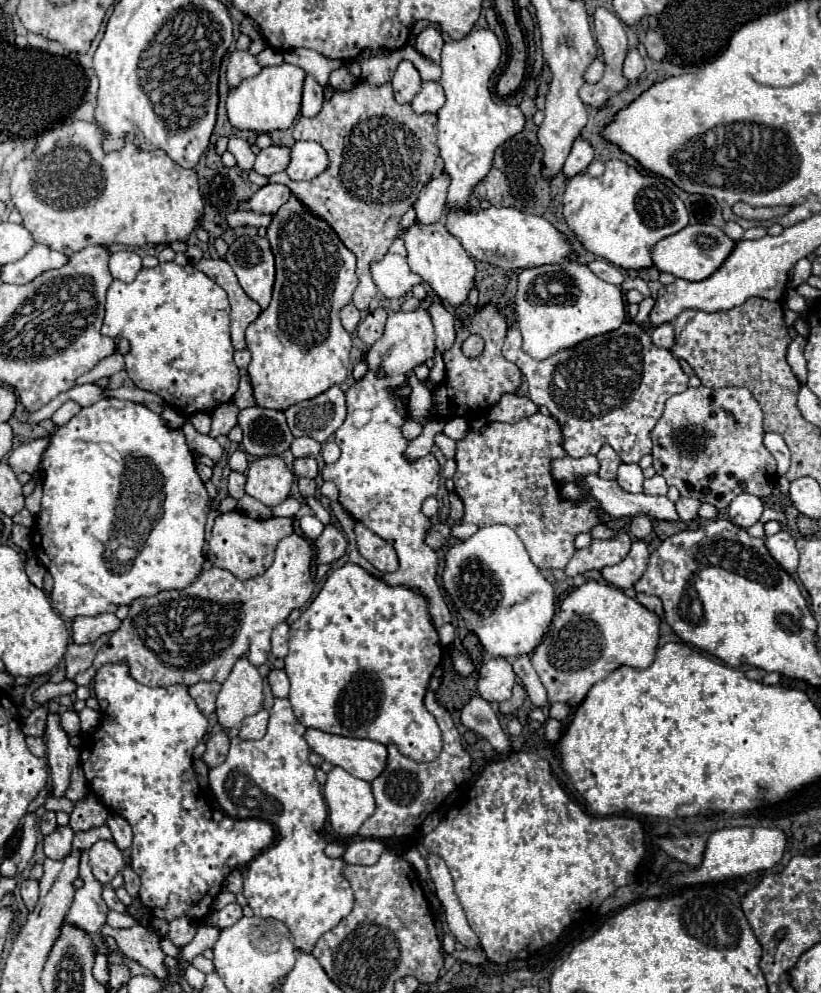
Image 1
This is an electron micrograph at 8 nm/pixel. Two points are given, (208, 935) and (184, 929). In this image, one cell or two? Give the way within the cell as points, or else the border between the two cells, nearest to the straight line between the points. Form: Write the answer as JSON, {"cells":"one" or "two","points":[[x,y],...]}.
{"cells":"two","points":[[180,950],[183,947],[185,947],[185,945],[188,945],[189,943],[191,943],[191,941],[193,941],[198,929],[198,925]]}

